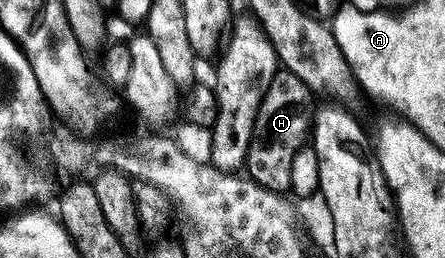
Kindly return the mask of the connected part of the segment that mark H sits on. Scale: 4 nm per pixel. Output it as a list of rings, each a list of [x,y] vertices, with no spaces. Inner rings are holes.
[[[280,69],[267,80],[260,96],[260,106],[257,109],[252,133],[248,137],[246,160],[247,178],[258,186],[281,193],[289,190],[292,162],[310,135],[314,114],[312,99],[313,92],[308,90],[301,79],[294,77],[294,73]]]

